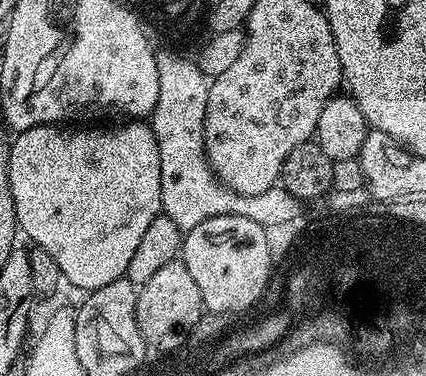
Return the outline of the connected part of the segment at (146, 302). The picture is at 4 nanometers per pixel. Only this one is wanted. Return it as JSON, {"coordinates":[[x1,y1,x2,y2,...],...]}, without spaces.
{"coordinates":[[175,259,160,267,160,271,156,271,156,275,152,275,152,279,148,279,148,283,144,283,138,290,136,323,140,327,140,335,151,350,176,348,185,337,187,340,188,334,203,314,200,287,196,287,192,275,188,275,188,267,181,260]]}

